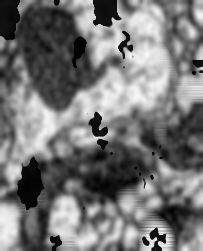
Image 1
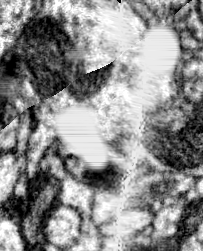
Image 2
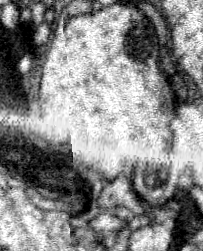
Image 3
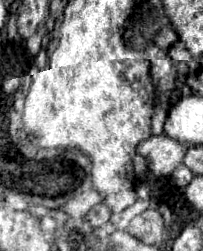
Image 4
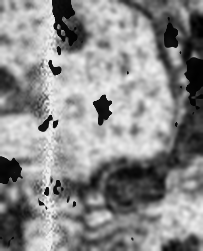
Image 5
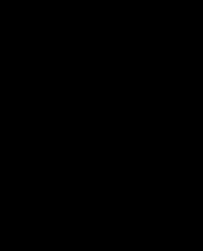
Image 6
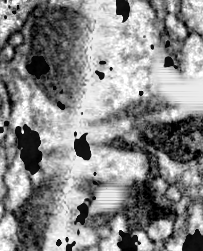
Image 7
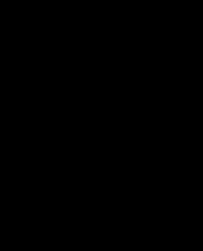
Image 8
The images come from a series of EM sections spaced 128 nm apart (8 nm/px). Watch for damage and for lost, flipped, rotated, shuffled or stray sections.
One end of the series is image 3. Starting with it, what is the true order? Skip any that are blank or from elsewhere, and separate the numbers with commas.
3, 5, 4, 2, 1, 7

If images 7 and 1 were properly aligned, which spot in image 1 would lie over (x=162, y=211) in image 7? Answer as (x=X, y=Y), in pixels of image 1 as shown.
(x=169, y=211)

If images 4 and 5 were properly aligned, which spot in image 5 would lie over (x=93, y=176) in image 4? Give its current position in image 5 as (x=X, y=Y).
(x=101, y=180)

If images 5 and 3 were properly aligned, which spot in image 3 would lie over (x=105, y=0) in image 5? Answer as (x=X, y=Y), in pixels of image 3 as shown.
(x=105, y=8)

